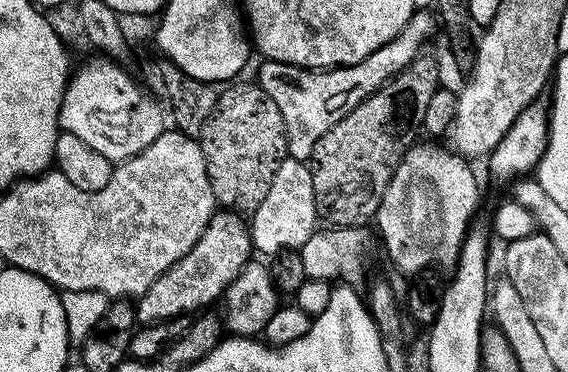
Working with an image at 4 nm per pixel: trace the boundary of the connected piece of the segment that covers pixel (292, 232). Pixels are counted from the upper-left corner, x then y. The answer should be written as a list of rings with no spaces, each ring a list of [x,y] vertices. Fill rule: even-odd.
[[[290,157],[283,159],[269,185],[269,193],[265,193],[265,201],[257,205],[257,209],[249,219],[254,250],[258,254],[260,251],[260,256],[274,257],[280,251],[299,249],[317,230],[318,219],[319,210],[315,207],[310,166],[302,159]]]

